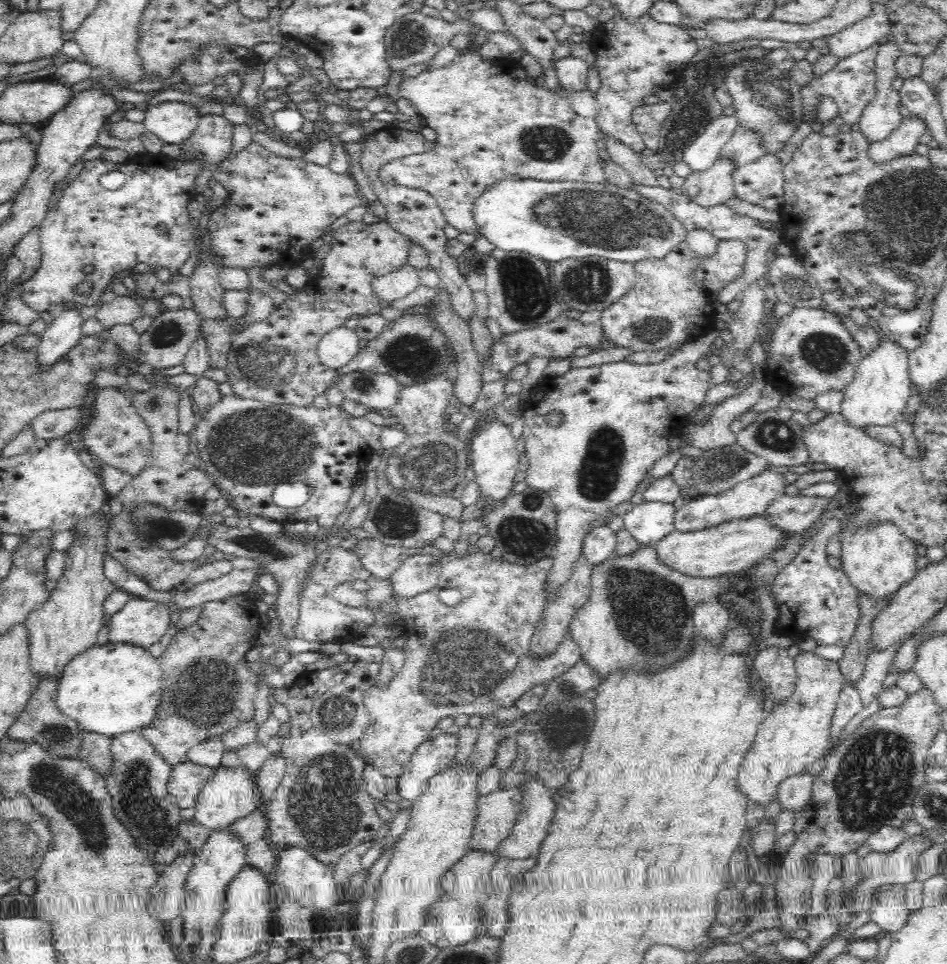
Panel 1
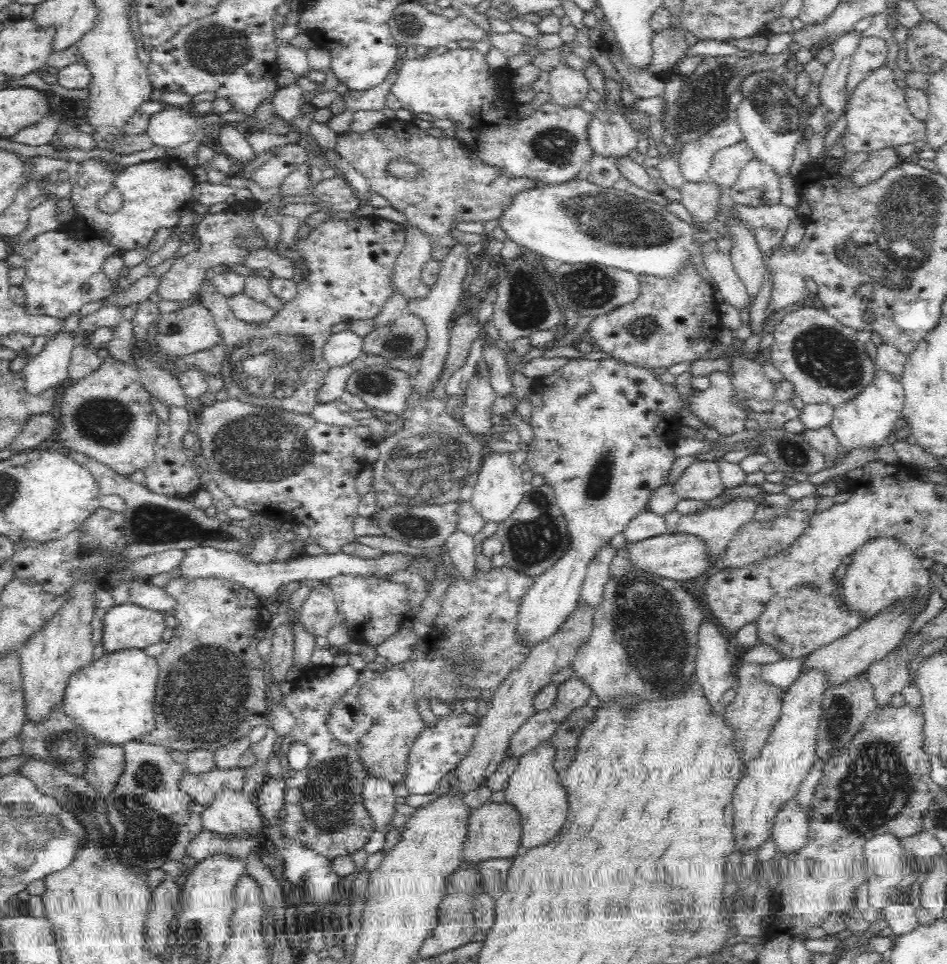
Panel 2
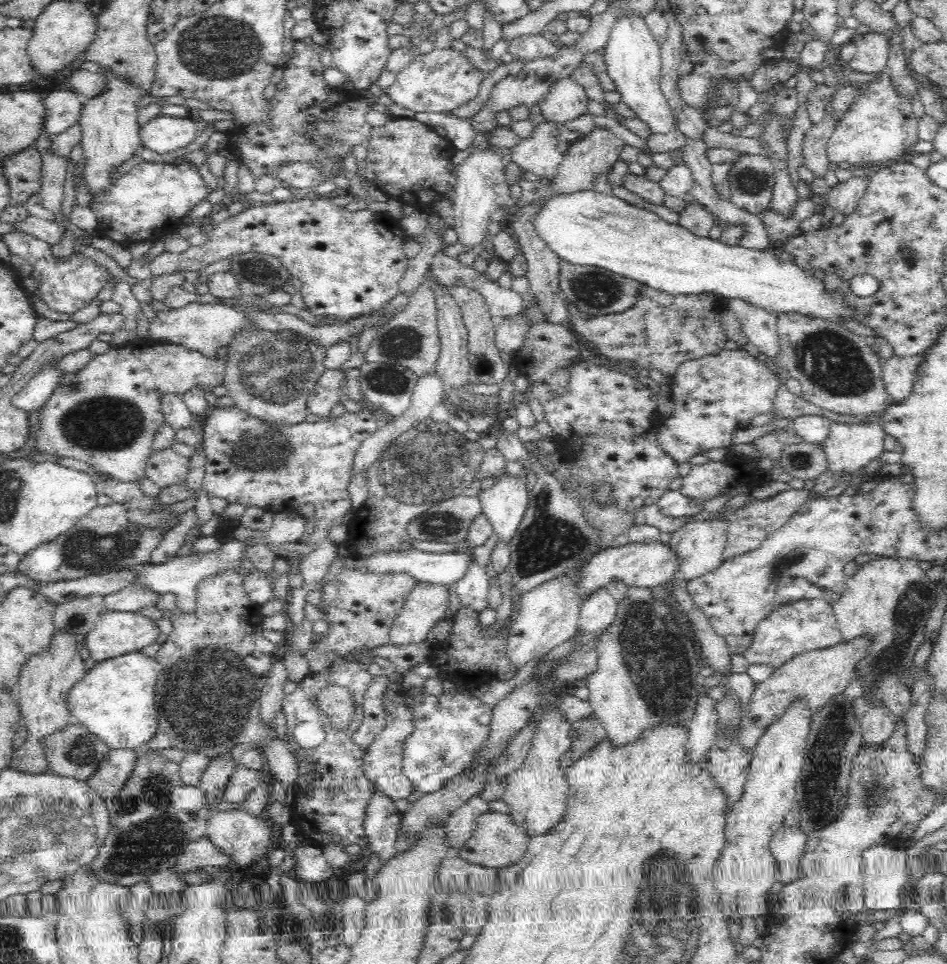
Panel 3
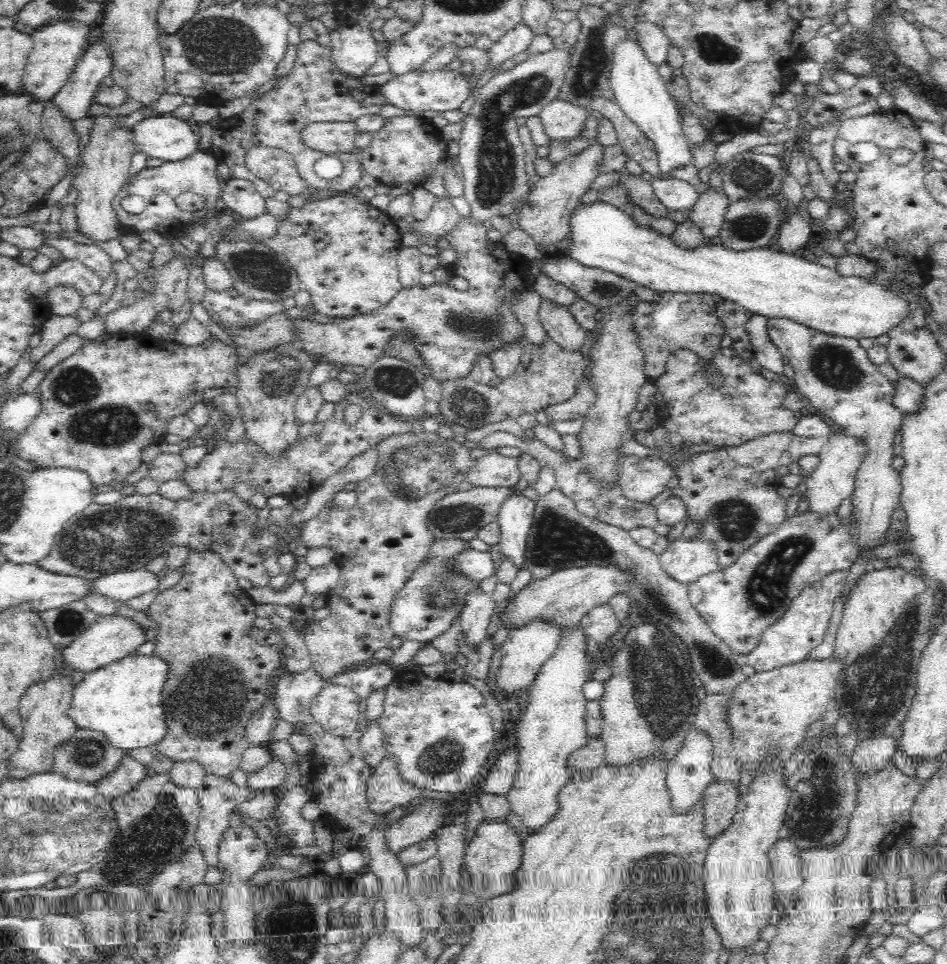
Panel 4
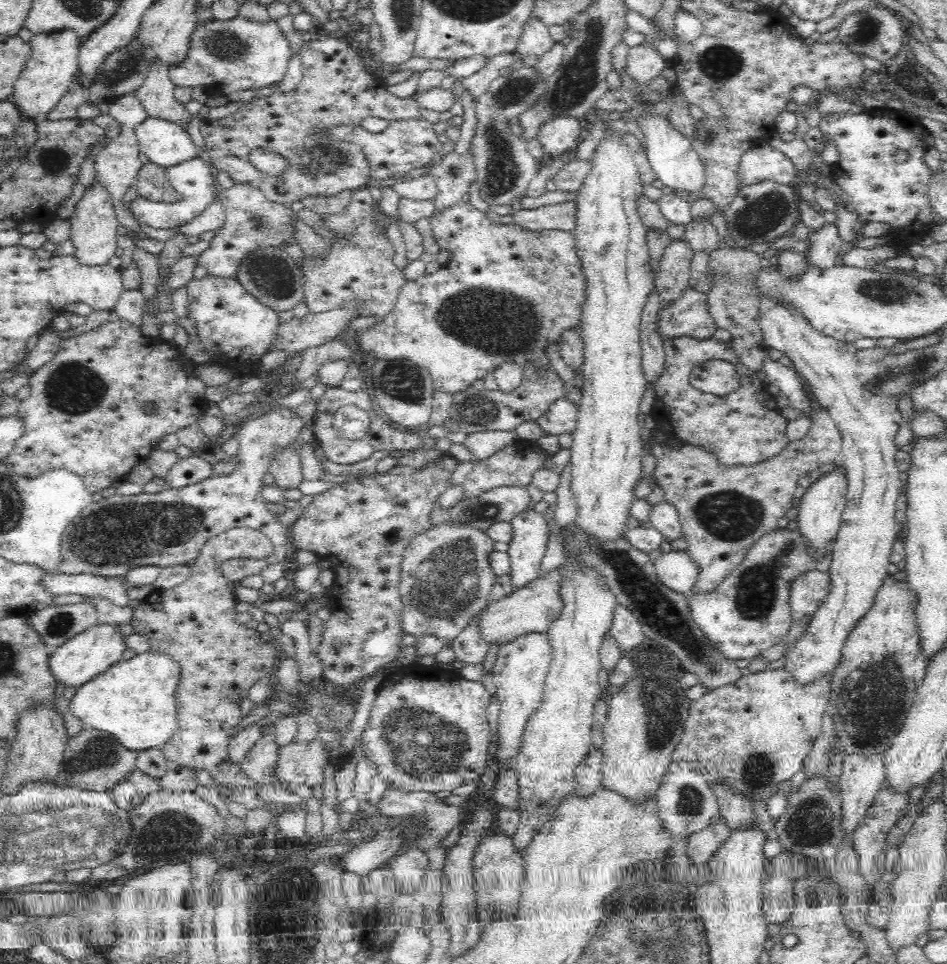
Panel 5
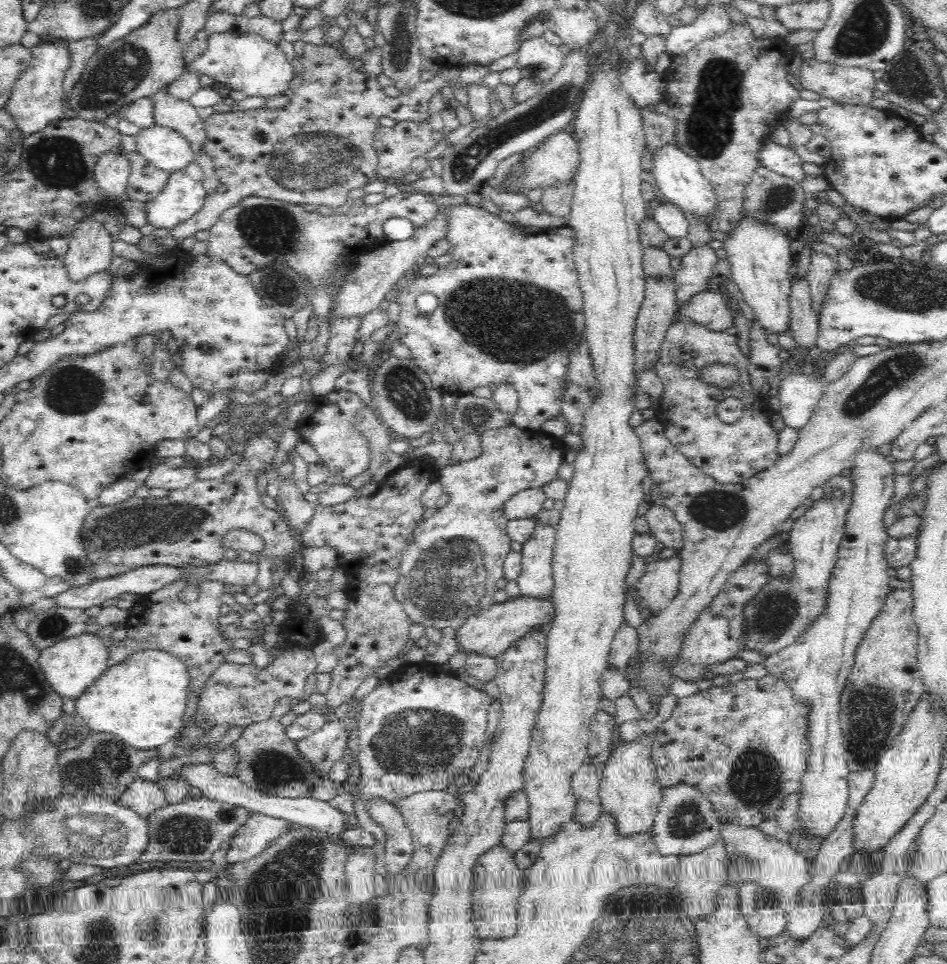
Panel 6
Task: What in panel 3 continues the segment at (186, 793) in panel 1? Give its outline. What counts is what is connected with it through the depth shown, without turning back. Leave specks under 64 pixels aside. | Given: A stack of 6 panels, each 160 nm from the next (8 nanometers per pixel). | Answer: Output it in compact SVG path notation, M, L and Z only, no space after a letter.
M241 765L236 766L232 776L230 776L230 782L224 790L224 802L243 803L256 786L264 784L265 779L266 781L271 779L266 769L259 771Z

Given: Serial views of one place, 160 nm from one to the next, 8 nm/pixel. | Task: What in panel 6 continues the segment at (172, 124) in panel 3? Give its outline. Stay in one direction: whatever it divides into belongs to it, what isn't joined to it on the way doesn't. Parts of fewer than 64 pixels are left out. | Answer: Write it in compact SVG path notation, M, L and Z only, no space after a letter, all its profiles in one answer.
M156 124L148 129L142 128L135 140L137 152L153 168L170 175L194 160L194 153L183 136Z

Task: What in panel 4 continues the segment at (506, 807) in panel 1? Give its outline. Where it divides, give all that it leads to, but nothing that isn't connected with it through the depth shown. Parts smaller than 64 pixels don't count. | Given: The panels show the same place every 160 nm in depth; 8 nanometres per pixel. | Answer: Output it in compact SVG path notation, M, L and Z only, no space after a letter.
M484 821L475 830L475 836L468 844L463 861L473 878L470 892L481 901L504 896L518 889L517 873L522 865L523 838L518 828L506 823Z

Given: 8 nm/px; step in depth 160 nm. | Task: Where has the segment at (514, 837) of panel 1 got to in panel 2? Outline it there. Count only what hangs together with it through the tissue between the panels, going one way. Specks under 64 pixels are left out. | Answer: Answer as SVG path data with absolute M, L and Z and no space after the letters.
M544 740L536 748L521 756L513 773L509 776L508 786L504 789L505 803L520 816L522 839L519 854L542 846L554 839L567 820L569 810L568 793L559 780L559 772L554 769L556 745Z

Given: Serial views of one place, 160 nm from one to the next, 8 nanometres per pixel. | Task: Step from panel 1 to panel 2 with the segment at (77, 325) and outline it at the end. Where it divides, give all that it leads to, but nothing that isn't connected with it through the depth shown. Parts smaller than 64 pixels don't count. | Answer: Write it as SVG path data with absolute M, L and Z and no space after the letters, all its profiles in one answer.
M60 331L48 340L42 352L21 371L28 397L38 397L69 381L71 353L76 346L78 342L70 332Z

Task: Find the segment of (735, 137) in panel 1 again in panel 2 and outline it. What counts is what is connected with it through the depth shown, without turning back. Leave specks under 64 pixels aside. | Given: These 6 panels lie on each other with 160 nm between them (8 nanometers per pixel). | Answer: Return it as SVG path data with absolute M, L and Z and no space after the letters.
M746 141L738 142L716 151L711 158L707 174L713 184L728 191L731 186L734 186L740 170L754 157L754 152Z

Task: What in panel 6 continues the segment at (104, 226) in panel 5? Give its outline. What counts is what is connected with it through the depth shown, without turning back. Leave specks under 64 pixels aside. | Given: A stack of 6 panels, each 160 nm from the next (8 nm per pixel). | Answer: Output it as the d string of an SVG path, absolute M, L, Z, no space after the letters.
M92 218L78 221L74 233L68 236L68 252L60 258L68 280L72 284L80 284L98 272L107 271L115 256L113 241L113 236L103 223Z

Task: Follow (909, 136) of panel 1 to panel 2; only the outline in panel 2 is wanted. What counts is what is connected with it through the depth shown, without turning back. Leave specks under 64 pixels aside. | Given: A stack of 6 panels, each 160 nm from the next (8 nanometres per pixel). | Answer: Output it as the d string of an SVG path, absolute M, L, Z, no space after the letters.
M882 148L880 151L870 151L868 160L860 164L854 172L849 175L849 182L854 188L864 188L883 176L884 171L902 162L898 157L896 149Z

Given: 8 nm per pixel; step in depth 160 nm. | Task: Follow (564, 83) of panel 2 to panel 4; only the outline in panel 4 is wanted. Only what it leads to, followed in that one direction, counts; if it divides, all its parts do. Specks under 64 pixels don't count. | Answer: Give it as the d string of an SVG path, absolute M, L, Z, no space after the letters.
M556 98L544 106L538 115L544 124L544 134L550 140L572 141L582 133L589 111Z

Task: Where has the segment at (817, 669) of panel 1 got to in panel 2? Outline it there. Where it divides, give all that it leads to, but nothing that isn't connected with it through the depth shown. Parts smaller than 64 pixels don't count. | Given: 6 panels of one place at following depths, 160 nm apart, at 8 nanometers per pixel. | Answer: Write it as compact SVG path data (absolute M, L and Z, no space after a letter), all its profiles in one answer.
M810 670L808 674L799 674L791 685L784 690L781 698L780 714L774 723L768 740L762 746L758 758L748 762L744 776L739 778L734 791L732 802L732 817L734 817L734 849L742 856L749 852L758 852L770 837L773 836L775 817L781 812L781 808L796 798L798 786L806 780L806 776L812 770L815 761L815 736L818 730L820 718L820 701L822 693L826 690L823 674Z

